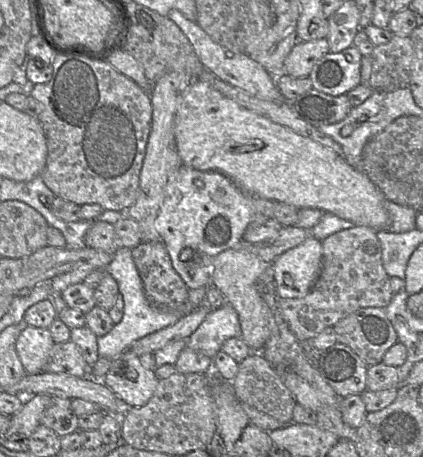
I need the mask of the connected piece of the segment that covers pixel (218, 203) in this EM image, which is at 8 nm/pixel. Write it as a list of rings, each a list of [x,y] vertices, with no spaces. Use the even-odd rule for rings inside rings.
[[[181,164],[168,179],[155,228],[173,268],[188,289],[208,288],[212,284],[213,258],[233,249],[243,239],[255,215],[266,216],[284,226],[295,226],[299,210],[285,203],[248,195],[218,171],[201,171]]]

